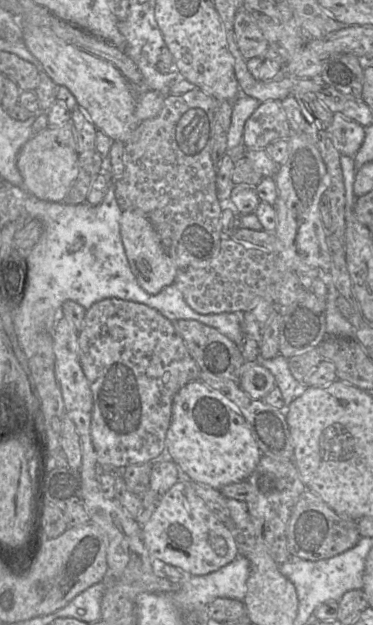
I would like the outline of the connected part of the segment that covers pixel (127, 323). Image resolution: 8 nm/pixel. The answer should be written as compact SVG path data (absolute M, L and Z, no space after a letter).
M117 298L103 299L87 309L82 328L78 335L79 356L82 369L87 377L93 395L93 410L91 417L91 438L98 456L98 462L104 467L104 472L123 470L129 465L152 464L166 455L165 439L171 423L172 402L176 393L186 384L199 380L201 370L188 352L181 336L176 332L173 322L157 310L142 303L126 301Z

